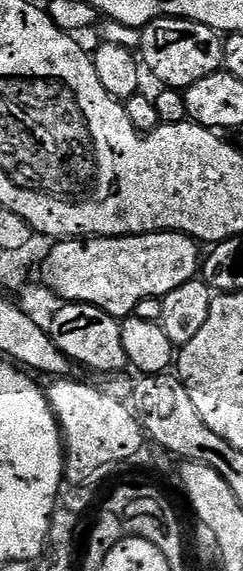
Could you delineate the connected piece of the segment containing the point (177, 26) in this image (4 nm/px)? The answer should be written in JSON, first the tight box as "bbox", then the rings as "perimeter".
{"bbox":[140,18,225,92],"perimeter":[[[155,18],[141,30],[140,61],[165,88],[184,92],[191,84],[218,73],[225,65],[224,51],[225,44],[218,31],[186,18]]]}

